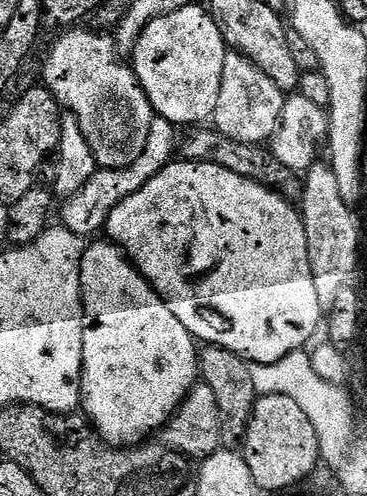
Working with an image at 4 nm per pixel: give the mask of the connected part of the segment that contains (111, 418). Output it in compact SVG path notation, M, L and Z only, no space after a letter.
M113 241L106 243L94 243L85 248L82 257L82 264L79 267L81 295L83 297L83 313L85 315L85 327L83 329L83 371L82 371L82 399L84 400L85 414L94 418L92 421L93 430L116 448L133 448L143 441L149 440L150 434L161 432L166 422L174 416L174 412L186 400L187 395L196 386L200 379L200 347L190 330L172 313L172 309L166 304L165 299L146 282L146 279L139 273L137 267L126 258L125 251Z

